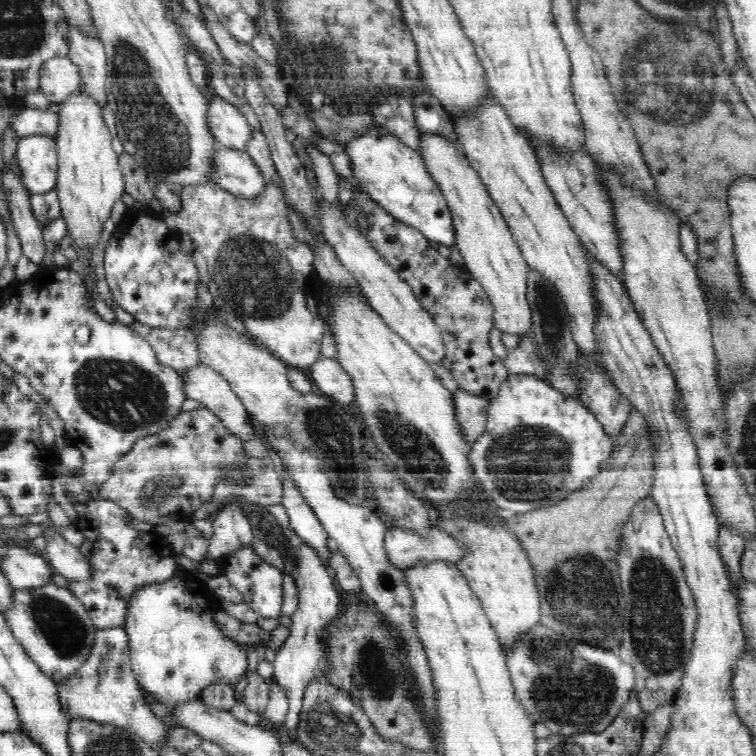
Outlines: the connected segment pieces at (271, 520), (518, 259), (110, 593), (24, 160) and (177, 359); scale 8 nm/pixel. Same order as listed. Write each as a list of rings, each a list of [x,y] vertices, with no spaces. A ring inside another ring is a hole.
[[[241,500],[241,506],[244,506],[244,513],[252,526],[253,538],[260,540],[272,546],[277,550],[284,561],[282,571],[284,574],[292,577],[297,586],[299,594],[299,605],[296,612],[292,614],[292,624],[289,627],[289,635],[282,643],[279,650],[275,653],[273,665],[272,680],[283,686],[288,698],[288,712],[283,722],[292,733],[300,723],[300,714],[302,714],[302,704],[304,692],[312,680],[326,679],[326,670],[331,664],[328,647],[328,626],[338,618],[340,614],[340,596],[338,590],[334,587],[333,579],[330,577],[330,570],[318,557],[316,549],[310,547],[310,544],[302,540],[302,537],[291,528],[291,523],[282,503],[270,504],[268,508],[262,508],[256,502],[246,502]]]
[[[421,132],[418,153],[448,203],[454,223],[454,244],[464,258],[464,268],[483,286],[492,303],[495,327],[508,334],[526,336],[532,329],[532,311],[527,299],[529,269],[499,206],[488,194],[459,142],[451,143],[443,136]]]
[[[104,497],[90,498],[87,502],[88,513],[82,521],[85,531],[89,534],[86,538],[87,542],[83,545],[82,549],[84,556],[90,562],[92,567],[92,578],[88,580],[68,580],[68,589],[76,595],[76,598],[86,605],[86,611],[94,623],[96,630],[101,628],[122,627],[124,620],[126,620],[126,610],[128,610],[128,602],[130,598],[144,586],[148,584],[156,584],[156,582],[164,582],[171,579],[174,574],[178,573],[178,566],[175,560],[172,560],[171,554],[166,551],[163,539],[155,534],[144,532],[142,530],[135,530],[129,521],[131,515],[122,510],[121,506],[108,500]],[[96,538],[104,538],[108,540],[114,548],[108,554],[92,554],[89,552],[91,549],[91,540]]]
[[[34,134],[19,139],[17,151],[21,182],[32,194],[46,194],[55,190],[57,184],[57,144],[54,138]]]
[[[135,321],[131,325],[136,334],[146,339],[158,360],[163,365],[175,368],[179,375],[184,375],[186,370],[198,366],[200,351],[194,332],[188,329],[152,328],[146,324]]]

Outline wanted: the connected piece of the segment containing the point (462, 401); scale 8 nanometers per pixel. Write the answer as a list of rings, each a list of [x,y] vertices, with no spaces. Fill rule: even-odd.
[[[460,389],[454,392],[453,398],[458,425],[464,433],[465,440],[471,446],[485,432],[489,401],[478,394]]]

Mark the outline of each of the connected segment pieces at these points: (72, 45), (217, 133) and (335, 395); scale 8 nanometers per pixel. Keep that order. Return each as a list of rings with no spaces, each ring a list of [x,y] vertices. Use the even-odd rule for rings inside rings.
[[[68,24],[69,28],[71,28],[71,32],[69,35],[69,54],[67,56],[78,65],[78,69],[80,69],[80,78],[82,79],[82,87],[85,92],[87,92],[97,103],[100,108],[104,108],[106,106],[106,78],[107,78],[107,58],[104,46],[101,41],[98,41],[96,37],[90,37],[88,35],[84,35],[84,33],[80,33],[80,31],[76,31],[74,26]]]
[[[209,93],[208,127],[214,135],[216,148],[233,148],[246,151],[248,140],[252,138],[252,127],[244,114],[228,101]]]
[[[322,356],[305,370],[323,396],[345,405],[355,402],[352,379],[338,364],[338,360]]]

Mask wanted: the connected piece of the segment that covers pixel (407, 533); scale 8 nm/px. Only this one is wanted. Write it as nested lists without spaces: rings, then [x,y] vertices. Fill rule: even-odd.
[[[437,526],[423,533],[412,529],[388,529],[384,549],[392,566],[403,571],[432,562],[456,564],[466,556],[464,543]]]

